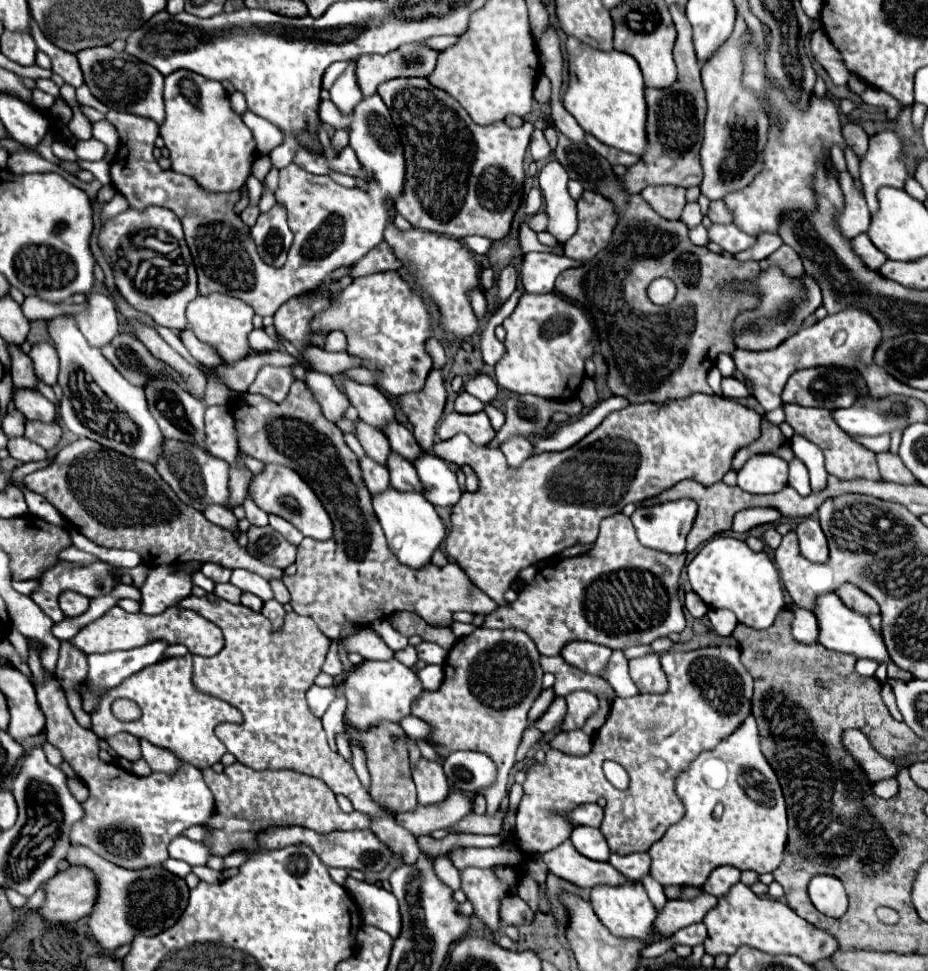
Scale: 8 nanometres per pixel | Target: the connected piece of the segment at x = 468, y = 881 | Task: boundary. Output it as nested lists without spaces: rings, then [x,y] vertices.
[[[463,868],[461,870],[461,890],[473,904],[473,914],[491,932],[501,932],[499,906],[505,896],[513,896],[515,888],[495,876],[495,868]]]

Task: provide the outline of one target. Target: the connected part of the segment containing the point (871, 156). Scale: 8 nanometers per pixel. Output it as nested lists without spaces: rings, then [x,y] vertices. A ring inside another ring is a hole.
[[[887,130],[869,138],[869,152],[860,161],[859,180],[871,214],[879,208],[877,204],[879,186],[903,188],[905,178],[909,178],[901,156],[903,156],[903,146],[895,132]]]

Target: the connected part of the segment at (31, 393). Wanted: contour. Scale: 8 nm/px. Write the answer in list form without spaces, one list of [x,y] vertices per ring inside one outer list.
[[[17,390],[13,402],[25,414],[27,420],[57,422],[57,408],[35,390]]]

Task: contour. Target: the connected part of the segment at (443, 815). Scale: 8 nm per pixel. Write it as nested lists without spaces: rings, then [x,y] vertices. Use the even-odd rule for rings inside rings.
[[[452,790],[443,802],[429,804],[429,806],[417,804],[415,810],[403,812],[395,818],[413,836],[421,836],[421,834],[431,834],[433,830],[449,828],[457,824],[471,810],[473,810],[473,802],[470,797],[458,790]]]

